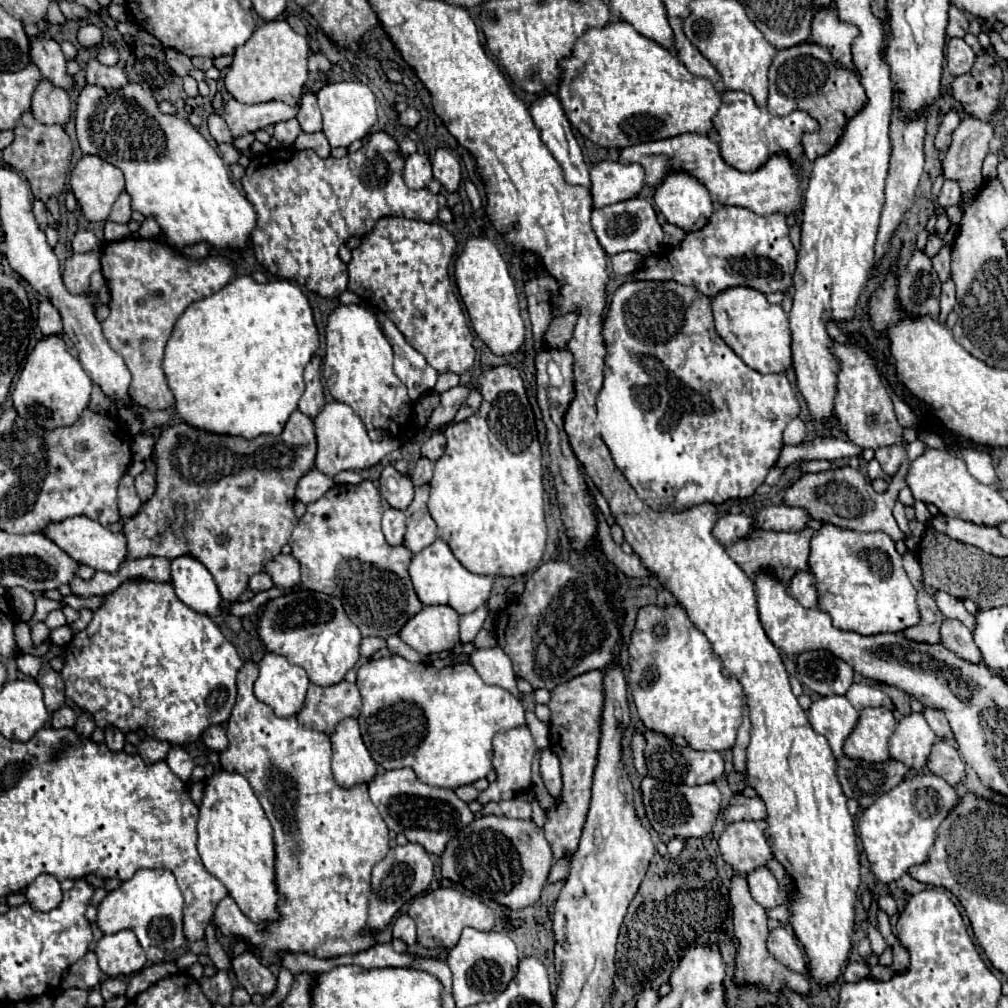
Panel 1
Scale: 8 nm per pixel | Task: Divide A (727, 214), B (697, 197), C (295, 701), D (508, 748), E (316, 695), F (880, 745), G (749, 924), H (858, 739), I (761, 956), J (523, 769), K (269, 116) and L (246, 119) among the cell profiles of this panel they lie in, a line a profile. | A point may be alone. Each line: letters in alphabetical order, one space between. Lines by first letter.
A
B
C
D J
E
F H
G I
K L

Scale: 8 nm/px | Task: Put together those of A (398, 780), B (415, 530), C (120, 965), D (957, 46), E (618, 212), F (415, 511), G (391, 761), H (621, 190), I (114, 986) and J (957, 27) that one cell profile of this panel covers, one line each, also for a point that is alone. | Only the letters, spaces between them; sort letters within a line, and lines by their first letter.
A
B F
C
D
E
G
H
I
J

